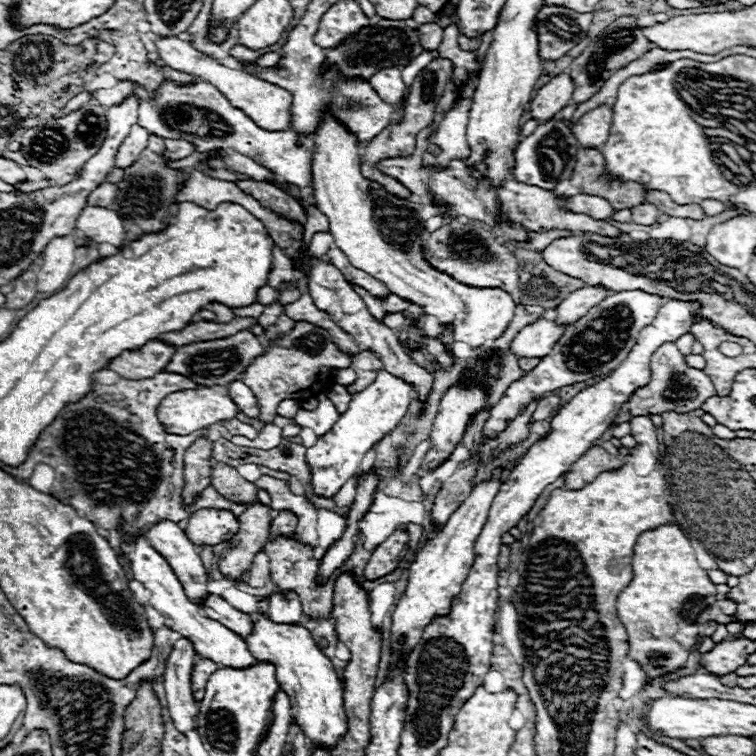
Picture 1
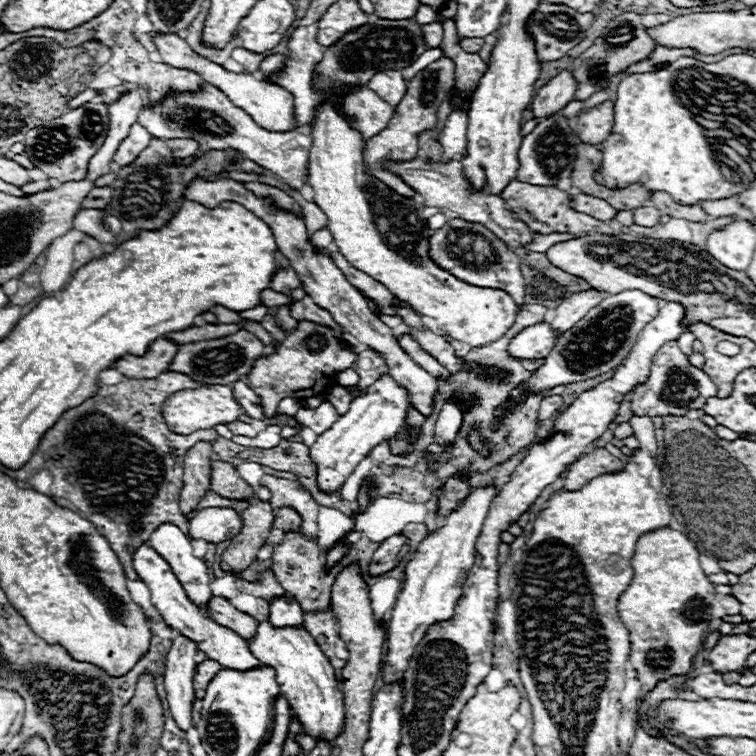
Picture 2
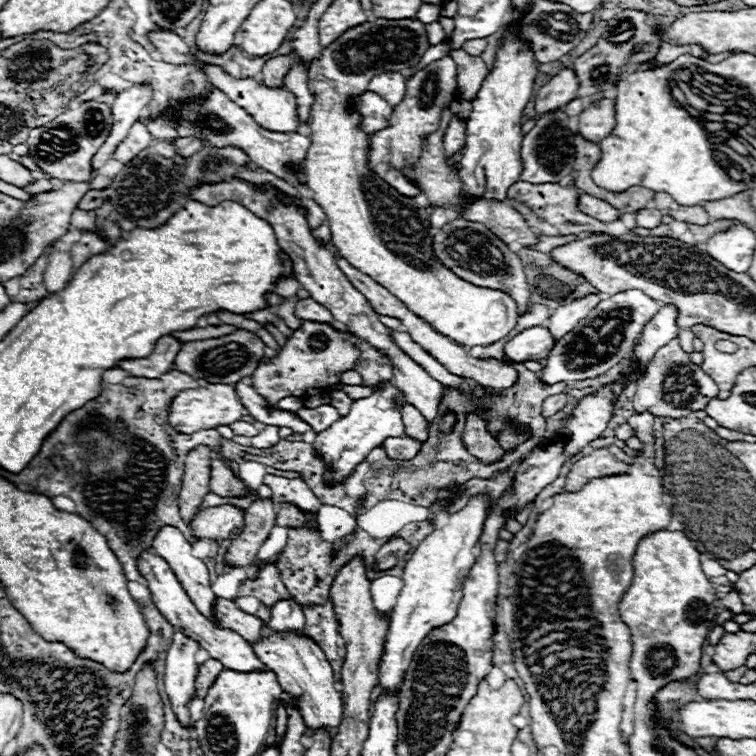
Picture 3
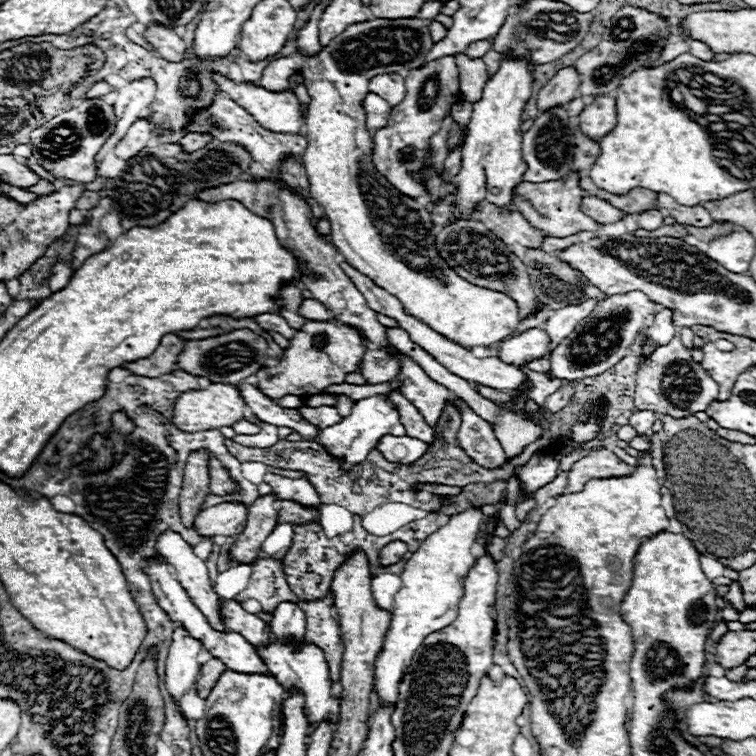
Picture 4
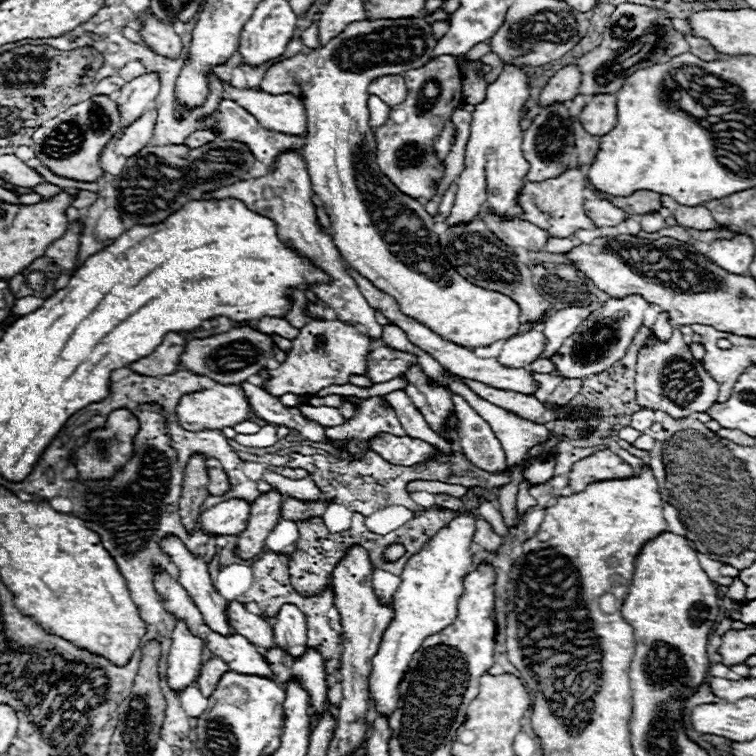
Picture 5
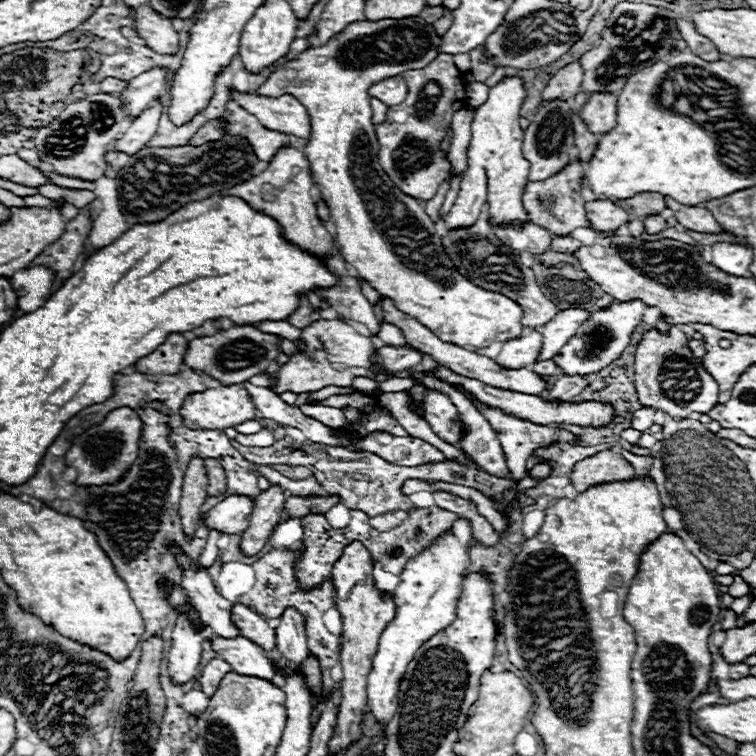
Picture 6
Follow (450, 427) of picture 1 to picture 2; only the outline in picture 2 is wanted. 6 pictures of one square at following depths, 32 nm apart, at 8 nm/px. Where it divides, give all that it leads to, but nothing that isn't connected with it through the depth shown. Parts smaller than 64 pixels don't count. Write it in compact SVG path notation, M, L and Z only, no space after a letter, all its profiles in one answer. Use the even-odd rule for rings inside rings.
M446 402L436 420L436 444L440 444L440 448L446 448L446 444L456 436L460 424L462 424L462 408Z

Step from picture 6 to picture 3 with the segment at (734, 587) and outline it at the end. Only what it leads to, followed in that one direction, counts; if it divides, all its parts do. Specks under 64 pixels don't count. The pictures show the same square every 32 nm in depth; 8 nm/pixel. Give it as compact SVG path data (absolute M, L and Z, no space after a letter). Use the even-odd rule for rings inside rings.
M736 590L728 592L728 594L722 598L722 604L724 604L724 608L732 610L734 614L740 614L740 612L742 612L742 608L744 608L744 604L742 604L742 600L740 600L740 596L738 596L738 592L736 592Z

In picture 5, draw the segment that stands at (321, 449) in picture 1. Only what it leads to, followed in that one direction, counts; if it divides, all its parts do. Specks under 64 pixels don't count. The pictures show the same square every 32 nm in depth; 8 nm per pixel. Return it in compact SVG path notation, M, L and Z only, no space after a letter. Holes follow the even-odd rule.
M374 396L356 408L356 416L352 420L346 420L342 426L328 428L326 434L336 442L336 448L344 448L350 454L360 456L366 452L366 440L382 432L406 436L406 430L400 426L394 410L386 406L380 396Z

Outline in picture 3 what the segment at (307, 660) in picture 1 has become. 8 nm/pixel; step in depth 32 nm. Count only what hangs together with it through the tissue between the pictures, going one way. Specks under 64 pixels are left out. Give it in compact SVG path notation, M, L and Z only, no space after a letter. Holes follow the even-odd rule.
M266 624L262 628L262 640L252 644L254 652L258 654L258 658L262 658L262 662L266 662L266 666L270 670L274 670L278 684L286 690L286 694L292 696L300 696L300 712L306 720L306 726L316 730L320 726L328 726L328 728L338 728L340 720L342 720L342 694L334 690L334 676L332 676L332 668L324 656L324 652L308 638L308 636L298 636L294 632L286 632L286 634L276 634L272 632Z

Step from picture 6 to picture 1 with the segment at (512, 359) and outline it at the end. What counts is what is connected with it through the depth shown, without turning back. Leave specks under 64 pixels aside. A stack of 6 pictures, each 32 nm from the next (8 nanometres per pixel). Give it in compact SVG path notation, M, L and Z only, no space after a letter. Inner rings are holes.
M540 318L538 322L526 326L510 344L510 354L518 358L544 358L550 354L558 338L562 336L562 328L554 322Z

